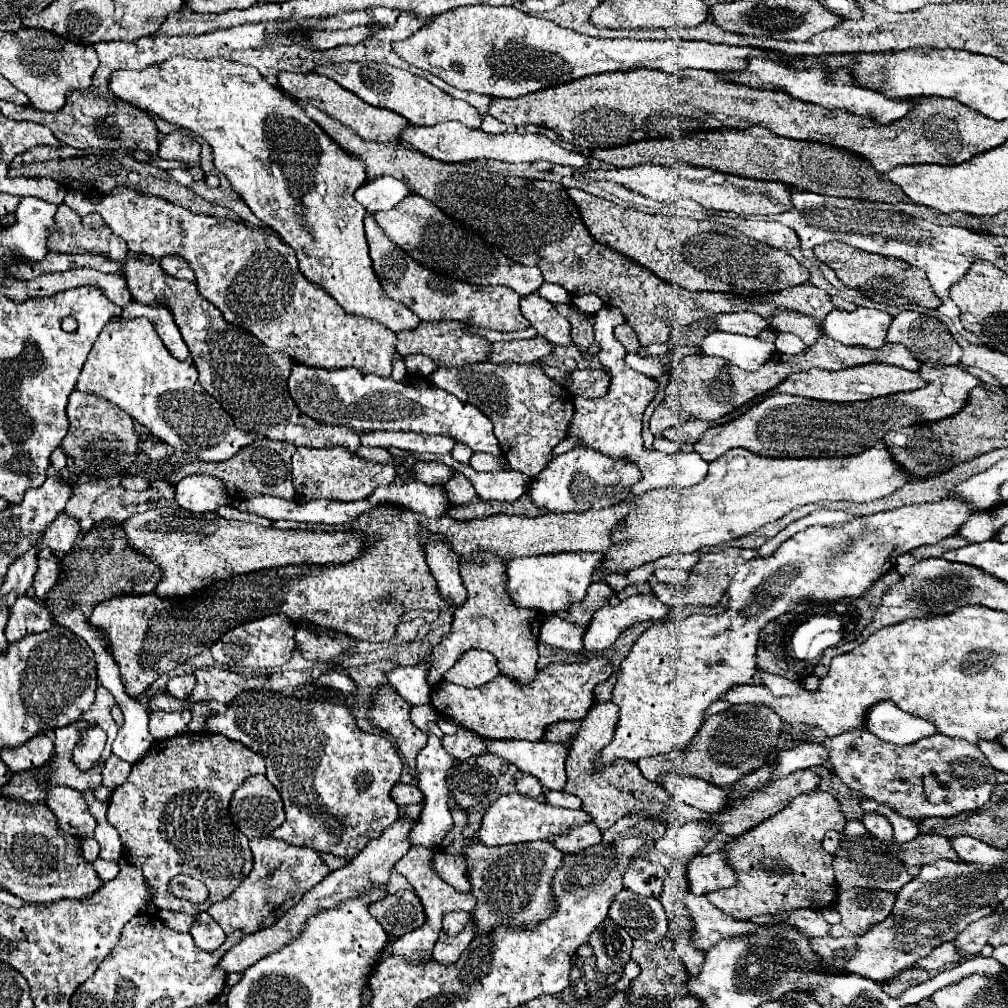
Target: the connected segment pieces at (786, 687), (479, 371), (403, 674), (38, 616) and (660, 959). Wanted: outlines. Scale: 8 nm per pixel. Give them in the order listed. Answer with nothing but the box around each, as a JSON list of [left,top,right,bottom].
[[760,671,802,695],[430,361,574,477],[386,663,430,705],[6,595,52,643],[630,939,688,1001]]

